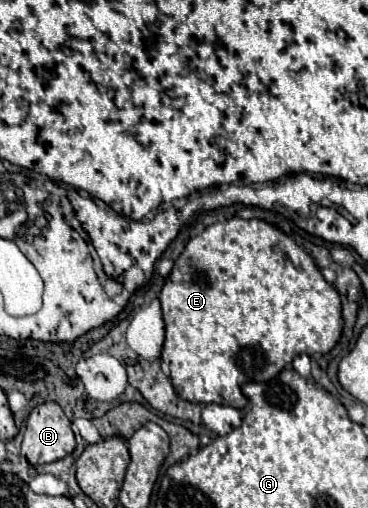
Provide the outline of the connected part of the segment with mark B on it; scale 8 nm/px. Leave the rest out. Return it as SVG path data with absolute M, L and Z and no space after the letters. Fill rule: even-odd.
M44 402L30 412L22 440L22 454L32 466L60 460L74 448L76 440L70 420L56 402Z

